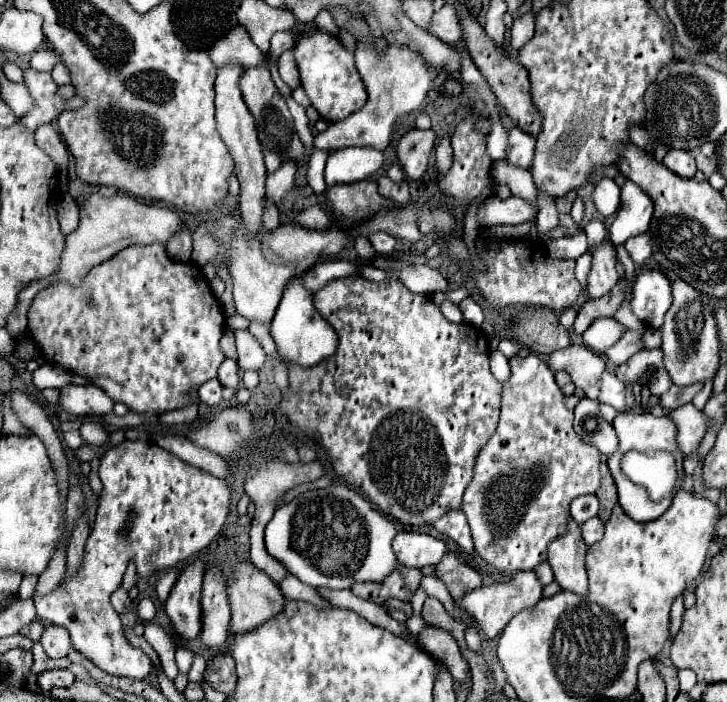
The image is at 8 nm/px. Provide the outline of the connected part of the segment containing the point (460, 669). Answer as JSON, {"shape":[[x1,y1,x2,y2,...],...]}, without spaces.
{"shape":[[428,627,418,634,418,639,430,655,446,664,456,682,466,682,469,677,468,671,465,671,468,670,468,663,462,656,457,641,449,632]]}

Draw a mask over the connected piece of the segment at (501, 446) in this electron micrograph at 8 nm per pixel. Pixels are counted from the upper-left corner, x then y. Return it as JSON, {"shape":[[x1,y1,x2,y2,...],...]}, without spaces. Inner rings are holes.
{"shape":[[529,353,527,357,511,357,509,367,511,375,501,385,499,425,477,457,475,475,465,489,461,505,469,519,475,551,485,563,493,565,497,571,503,571,507,577,517,571,531,571,547,559,549,543,565,533,571,501,599,489,601,463,597,447,585,443,575,433,573,411,565,407,565,395,555,383,555,373,547,367,547,363,535,353]]}

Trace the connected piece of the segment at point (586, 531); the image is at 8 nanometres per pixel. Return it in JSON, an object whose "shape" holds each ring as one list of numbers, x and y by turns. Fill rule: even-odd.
{"shape":[[591,517,581,525,581,531,583,531,583,539,587,545,597,543,597,539,601,539,603,535,603,521,599,517]]}

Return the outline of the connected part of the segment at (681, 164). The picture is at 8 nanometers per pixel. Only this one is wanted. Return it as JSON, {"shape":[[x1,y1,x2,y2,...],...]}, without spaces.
{"shape":[[669,149,663,159,663,165,681,177,693,177,697,171,695,157,689,151,679,151,679,149]]}

